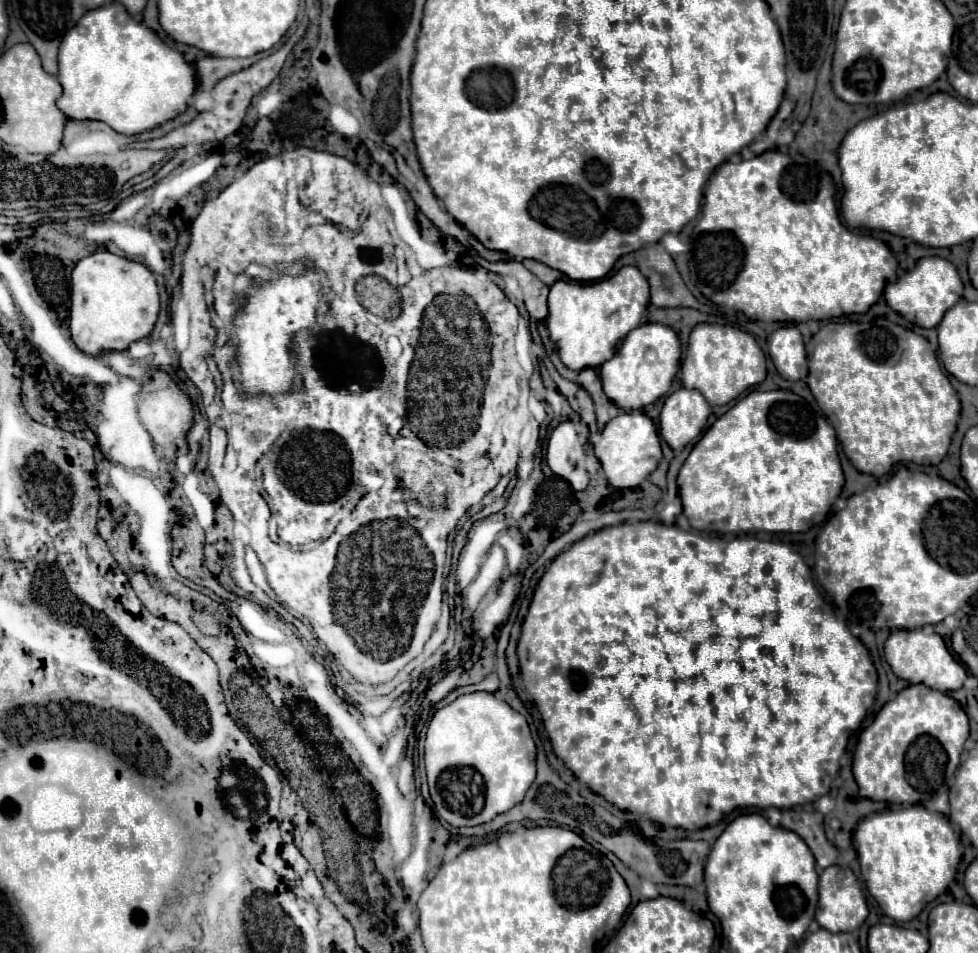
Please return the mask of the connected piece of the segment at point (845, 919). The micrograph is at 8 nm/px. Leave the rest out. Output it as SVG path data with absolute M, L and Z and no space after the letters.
M845 865L827 867L819 877L819 905L817 905L817 915L815 915L817 923L831 933L855 931L857 927L861 927L867 915L869 915L867 901L863 897L863 891L859 887L855 873Z

